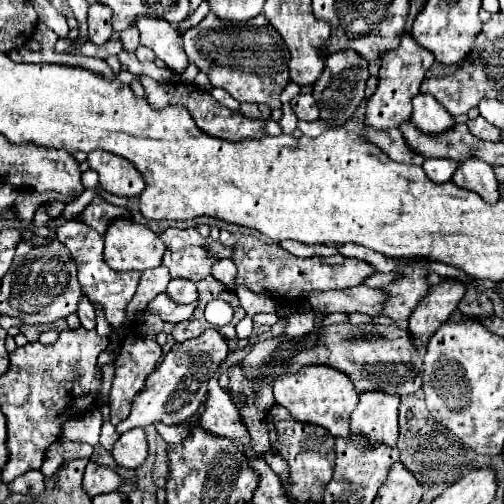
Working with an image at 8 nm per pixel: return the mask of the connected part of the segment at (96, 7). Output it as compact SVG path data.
M95 2L89 6L89 40L97 46L111 38L111 8Z

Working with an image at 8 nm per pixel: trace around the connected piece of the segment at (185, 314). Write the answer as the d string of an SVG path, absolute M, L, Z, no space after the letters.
M163 292L163 294L155 296L155 298L147 304L147 312L157 314L163 322L177 324L177 322L187 320L187 318L193 314L195 306L197 306L197 302L193 302L193 304L185 304L185 306L175 304L175 302L173 302L173 300Z

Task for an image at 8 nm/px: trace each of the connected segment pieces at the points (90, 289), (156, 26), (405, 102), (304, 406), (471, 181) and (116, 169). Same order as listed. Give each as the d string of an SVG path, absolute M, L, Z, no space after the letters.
M69 220L67 224L63 224L57 230L57 238L69 252L73 252L71 256L77 264L77 278L79 278L79 284L83 288L83 294L93 304L103 304L109 324L117 328L125 320L125 306L133 298L141 274L139 272L117 272L117 270L109 268L103 260L103 236L97 234L87 224L83 224L81 220Z
M139 16L133 26L139 30L141 46L151 48L157 58L163 60L171 70L183 74L189 60L183 52L183 42L175 26L171 26L167 20L151 16Z
M407 32L403 34L399 48L393 48L391 52L381 54L381 70L377 74L379 84L367 104L365 126L377 128L377 130L387 130L387 128L397 128L405 120L409 120L411 118L411 100L415 94L419 94L419 86L425 80L425 74L433 66L433 62L435 62L435 58L431 56L431 52L427 48L423 48L421 44L417 44Z
M305 366L295 374L283 374L273 382L275 402L291 412L299 422L311 422L327 428L337 438L349 438L349 418L357 404L357 392L343 372L327 366Z
M467 158L459 164L455 170L455 176L451 178L453 184L459 188L467 188L471 192L477 192L485 202L499 200L499 184L495 178L495 172L487 162L479 158Z
M95 150L87 156L87 162L91 170L99 174L103 190L115 196L139 196L145 188L143 176L129 160L123 160L111 152Z

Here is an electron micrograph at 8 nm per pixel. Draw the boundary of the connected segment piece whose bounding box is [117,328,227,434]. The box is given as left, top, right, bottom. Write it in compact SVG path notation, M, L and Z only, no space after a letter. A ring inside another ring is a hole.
M205 330L201 336L175 344L163 358L163 362L149 376L145 388L135 396L131 414L117 426L117 434L123 434L131 428L145 428L155 422L163 424L181 424L193 414L197 414L199 404L203 404L207 394L207 382L215 376L219 364L227 356L227 340L215 330Z

